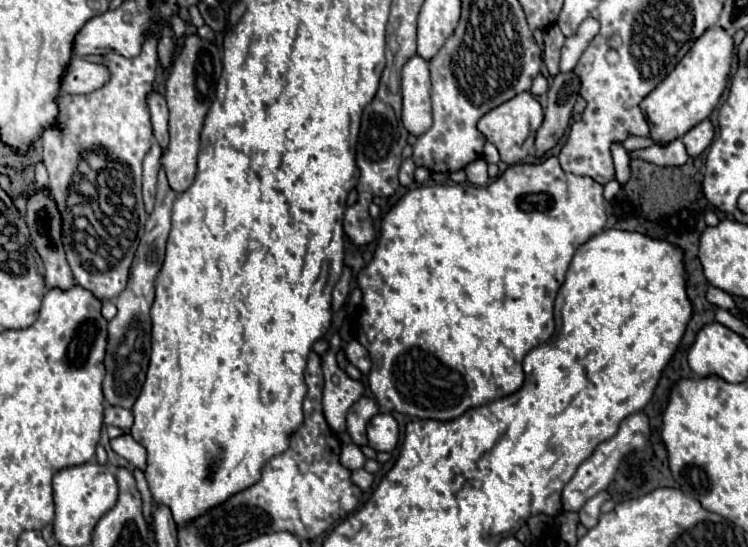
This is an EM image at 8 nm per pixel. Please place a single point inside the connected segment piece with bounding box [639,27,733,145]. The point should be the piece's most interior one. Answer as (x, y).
(689, 93)

